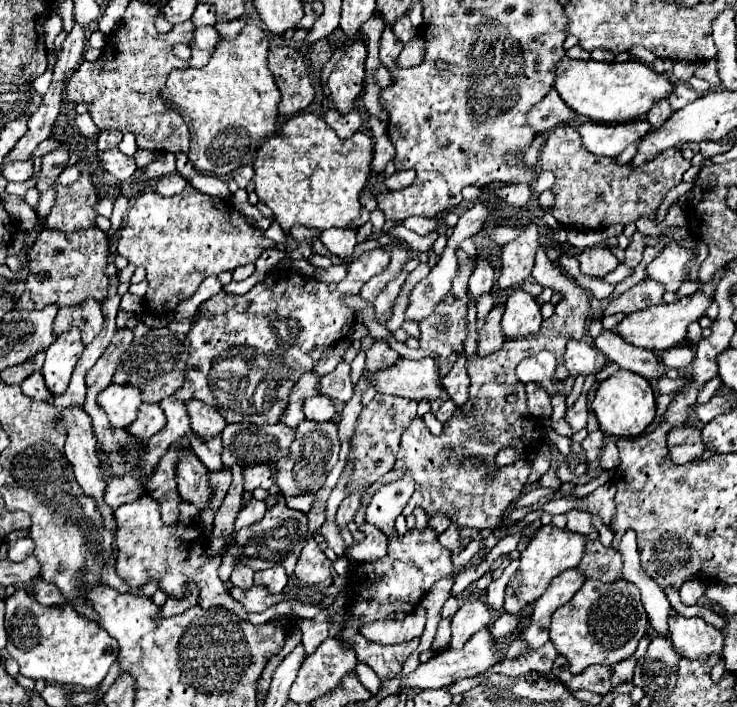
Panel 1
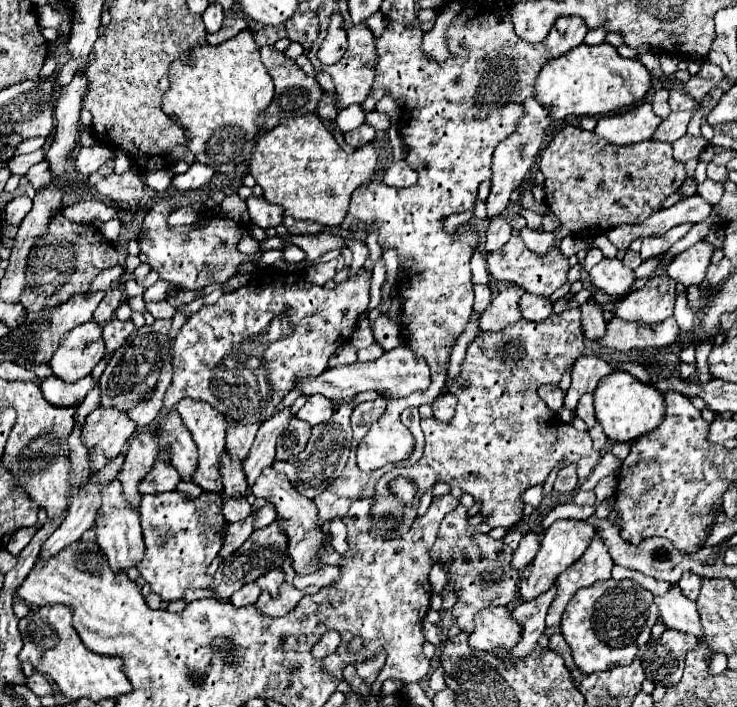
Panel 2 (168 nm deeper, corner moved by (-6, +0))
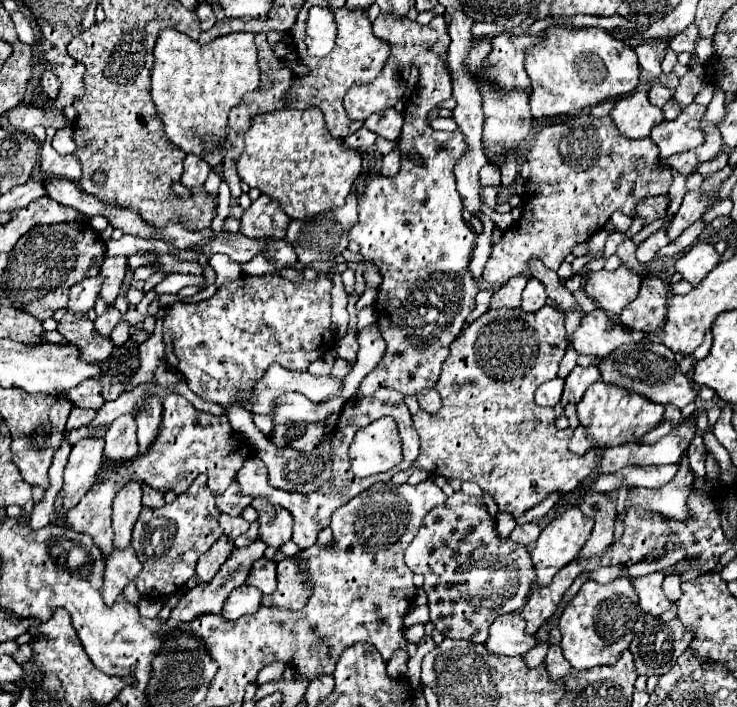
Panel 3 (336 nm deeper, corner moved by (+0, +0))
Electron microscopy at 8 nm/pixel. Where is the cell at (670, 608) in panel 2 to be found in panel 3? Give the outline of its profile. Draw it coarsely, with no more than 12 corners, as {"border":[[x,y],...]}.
{"border":[[664,573],[632,579],[644,613],[660,615],[670,609],[660,589]]}

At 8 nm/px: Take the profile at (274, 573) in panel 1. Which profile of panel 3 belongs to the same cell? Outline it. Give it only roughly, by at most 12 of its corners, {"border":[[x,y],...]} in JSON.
{"border":[[258,559],[246,585],[262,593],[276,591],[276,563]]}

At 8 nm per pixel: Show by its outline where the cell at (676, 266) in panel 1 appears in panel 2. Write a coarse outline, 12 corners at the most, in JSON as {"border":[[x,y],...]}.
{"border":[[700,241],[676,255],[666,271],[676,283],[698,285],[714,247]]}

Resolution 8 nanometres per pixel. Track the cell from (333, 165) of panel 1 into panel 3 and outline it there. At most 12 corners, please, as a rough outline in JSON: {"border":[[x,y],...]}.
{"border":[[318,107],[254,115],[240,179],[290,219],[342,207],[362,155]]}

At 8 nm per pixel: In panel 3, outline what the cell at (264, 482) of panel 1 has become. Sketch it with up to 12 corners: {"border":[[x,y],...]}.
{"border":[[254,499],[258,537],[280,547],[292,539],[292,515]]}

